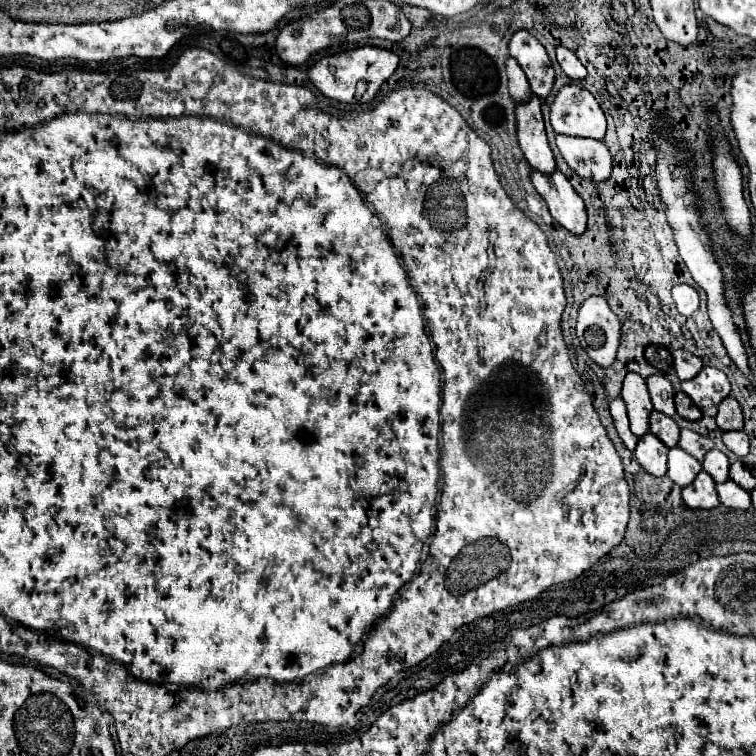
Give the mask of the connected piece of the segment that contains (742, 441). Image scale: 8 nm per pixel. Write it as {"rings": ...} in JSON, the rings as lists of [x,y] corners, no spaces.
{"rings":[[[740,430],[740,432],[724,432],[722,438],[724,438],[724,444],[726,444],[738,458],[742,458],[742,456],[748,454],[748,436],[746,436],[742,430]]]}

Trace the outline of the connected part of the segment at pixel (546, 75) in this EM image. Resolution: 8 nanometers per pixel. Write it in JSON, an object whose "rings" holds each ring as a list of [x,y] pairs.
{"rings":[[[518,30],[510,40],[510,56],[522,66],[532,92],[538,98],[548,98],[554,86],[554,70],[544,46],[526,30]]]}

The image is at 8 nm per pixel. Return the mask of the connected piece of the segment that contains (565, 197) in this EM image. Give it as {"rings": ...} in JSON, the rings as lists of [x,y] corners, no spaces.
{"rings":[[[532,170],[532,184],[538,194],[546,200],[552,218],[572,232],[580,236],[586,232],[586,208],[578,192],[572,188],[568,178],[562,172],[554,172],[550,176]]]}

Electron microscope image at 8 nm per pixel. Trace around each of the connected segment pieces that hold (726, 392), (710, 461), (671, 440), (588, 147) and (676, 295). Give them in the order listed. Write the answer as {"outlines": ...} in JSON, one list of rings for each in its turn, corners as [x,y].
{"outlines":[[[[702,368],[698,376],[680,384],[682,392],[692,398],[692,402],[706,416],[716,416],[720,402],[730,396],[730,382],[726,374],[718,368]]],[[[716,448],[710,450],[710,452],[704,456],[702,468],[714,478],[714,482],[726,482],[726,480],[728,480],[730,462],[728,462],[726,454],[722,454],[722,452],[716,450]]],[[[652,412],[650,414],[650,432],[654,436],[658,436],[668,448],[678,446],[680,428],[678,428],[678,424],[670,416],[666,416],[662,412]]],[[[556,136],[556,144],[566,164],[584,180],[606,182],[612,176],[612,154],[602,140]]],[[[678,284],[672,288],[672,298],[682,316],[690,316],[698,310],[698,292],[688,284]]]]}

